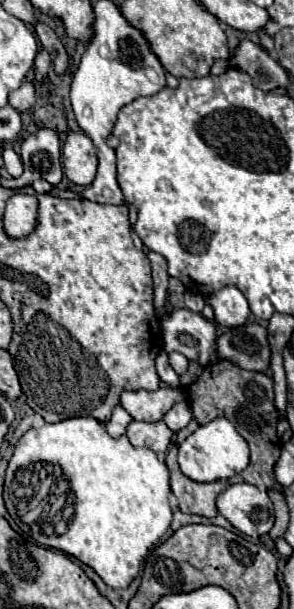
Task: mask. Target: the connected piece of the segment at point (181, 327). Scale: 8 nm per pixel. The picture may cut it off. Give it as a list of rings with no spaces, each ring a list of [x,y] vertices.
[[[173,308],[165,320],[161,320],[163,350],[181,352],[185,358],[197,358],[203,366],[215,362],[211,354],[211,342],[215,342],[215,326],[201,314],[189,308]]]

